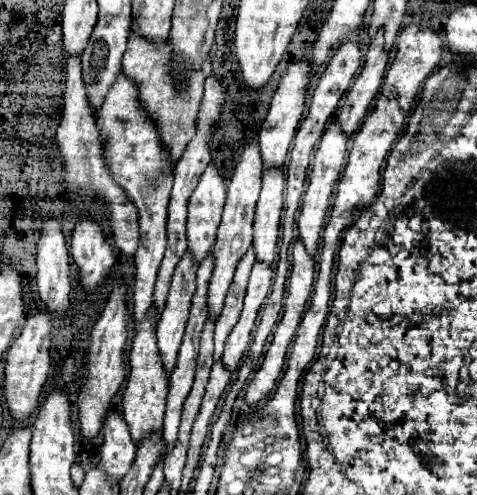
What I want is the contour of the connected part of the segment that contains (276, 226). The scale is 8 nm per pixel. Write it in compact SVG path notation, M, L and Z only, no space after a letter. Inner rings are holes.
M266 168L262 174L262 192L256 204L254 250L256 258L274 262L280 236L280 216L284 208L284 168Z

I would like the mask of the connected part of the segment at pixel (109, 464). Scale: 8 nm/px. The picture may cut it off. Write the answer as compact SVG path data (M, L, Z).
M110 410L104 418L102 432L104 432L104 444L98 468L108 472L110 478L124 478L136 454L136 446L130 438L128 424L116 410Z

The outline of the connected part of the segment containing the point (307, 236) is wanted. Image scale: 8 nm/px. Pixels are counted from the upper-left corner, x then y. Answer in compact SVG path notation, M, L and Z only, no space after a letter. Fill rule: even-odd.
M334 120L326 128L326 132L324 132L324 136L320 140L320 146L316 150L312 172L310 172L310 178L308 178L308 190L304 194L302 212L300 212L300 218L298 218L298 232L300 232L300 238L304 240L304 246L306 246L306 250L308 250L310 256L314 256L316 254L316 248L318 248L320 232L324 228L324 218L326 218L326 212L328 212L328 206L330 206L330 196L332 196L334 184L336 184L338 176L340 176L340 170L344 166L346 146L348 146L348 136L344 136L344 130Z

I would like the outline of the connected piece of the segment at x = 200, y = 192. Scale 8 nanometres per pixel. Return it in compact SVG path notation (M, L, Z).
M212 160L188 202L188 250L194 254L198 264L204 260L204 256L212 250L212 244L216 242L216 230L224 210L224 200L224 178Z

